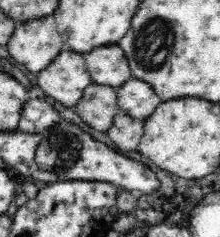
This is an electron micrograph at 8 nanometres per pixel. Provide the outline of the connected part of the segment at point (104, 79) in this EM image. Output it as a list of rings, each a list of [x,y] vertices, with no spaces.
[[[118,45],[92,49],[82,57],[94,82],[118,88],[132,77],[124,51]]]

